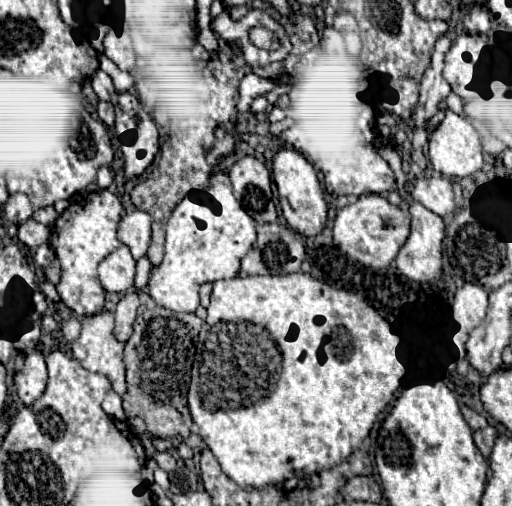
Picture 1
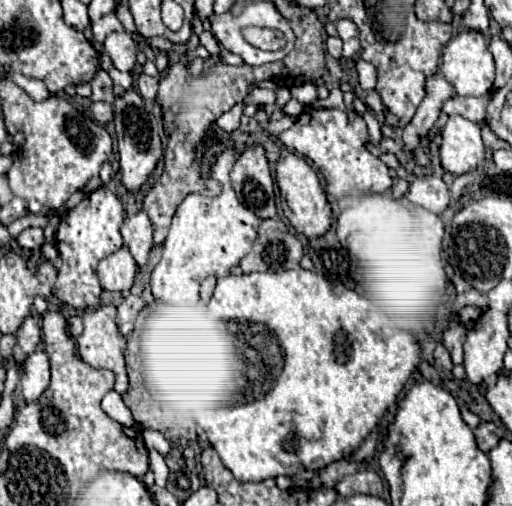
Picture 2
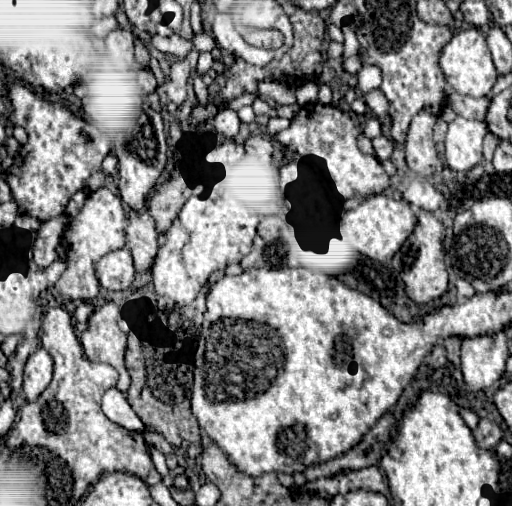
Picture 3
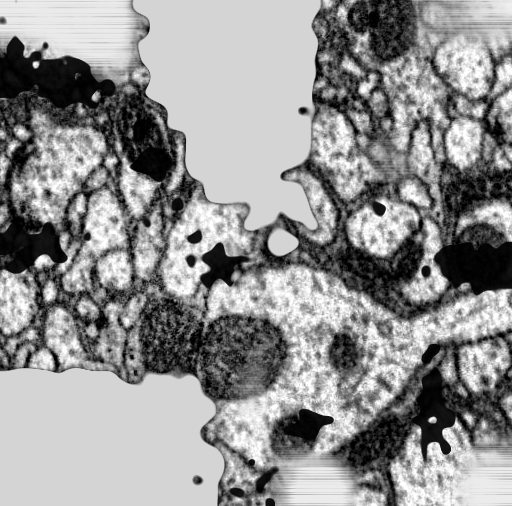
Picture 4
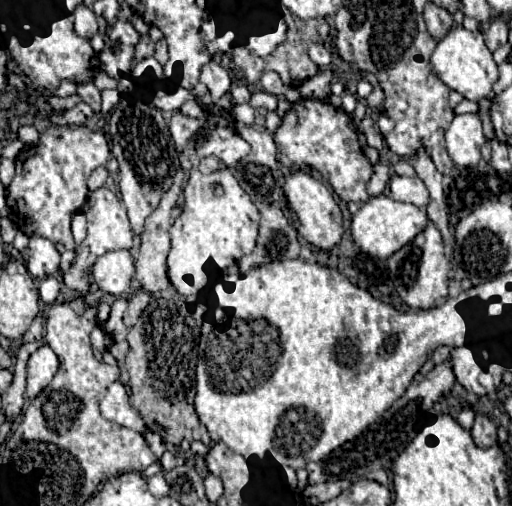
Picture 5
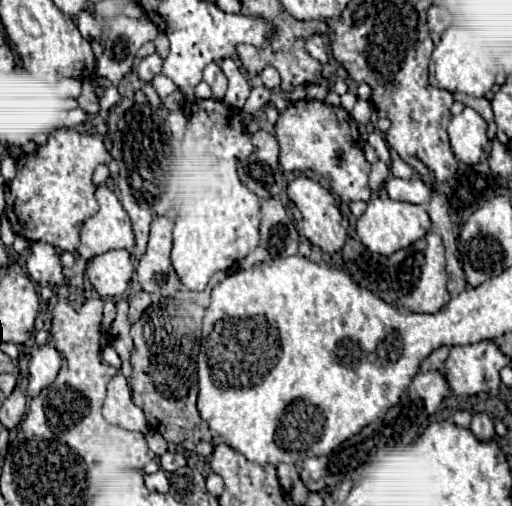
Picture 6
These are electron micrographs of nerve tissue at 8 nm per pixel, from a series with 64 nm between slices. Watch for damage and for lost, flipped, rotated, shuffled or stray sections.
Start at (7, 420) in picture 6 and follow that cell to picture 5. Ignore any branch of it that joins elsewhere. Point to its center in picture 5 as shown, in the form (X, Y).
(13, 402)

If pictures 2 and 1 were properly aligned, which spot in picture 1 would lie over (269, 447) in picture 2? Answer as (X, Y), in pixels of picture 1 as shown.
(269, 447)

